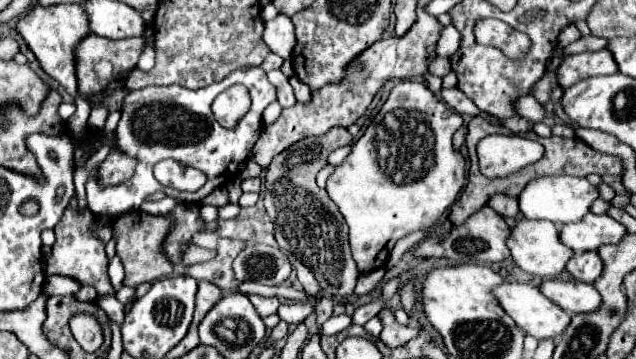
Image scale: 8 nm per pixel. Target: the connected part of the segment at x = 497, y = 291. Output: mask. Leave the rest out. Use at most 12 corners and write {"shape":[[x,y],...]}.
{"shape":[[532,284],[492,290],[534,338],[560,338],[570,316]]}

